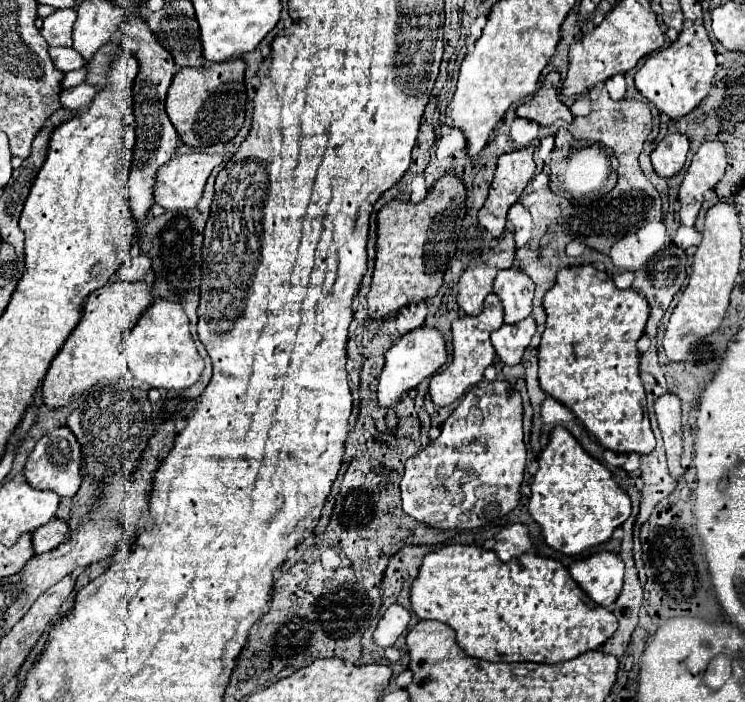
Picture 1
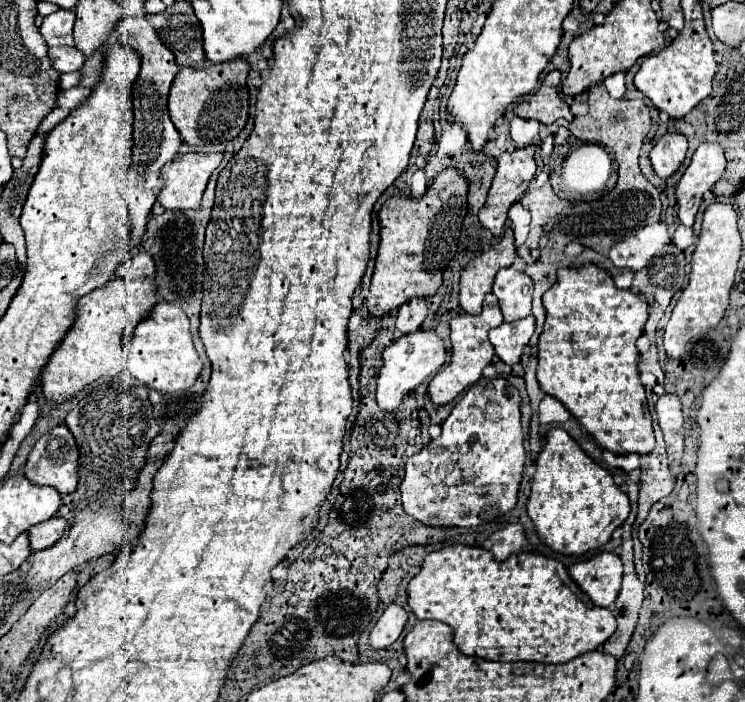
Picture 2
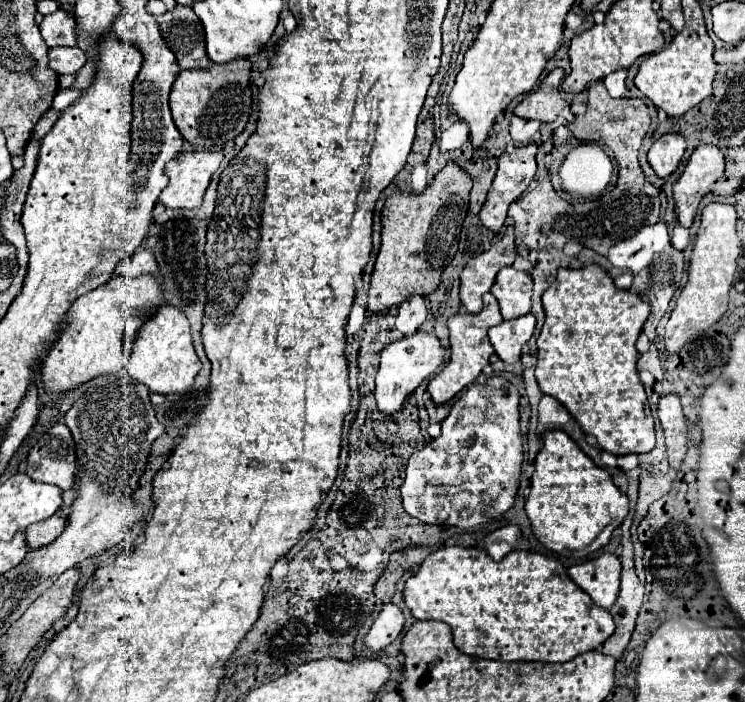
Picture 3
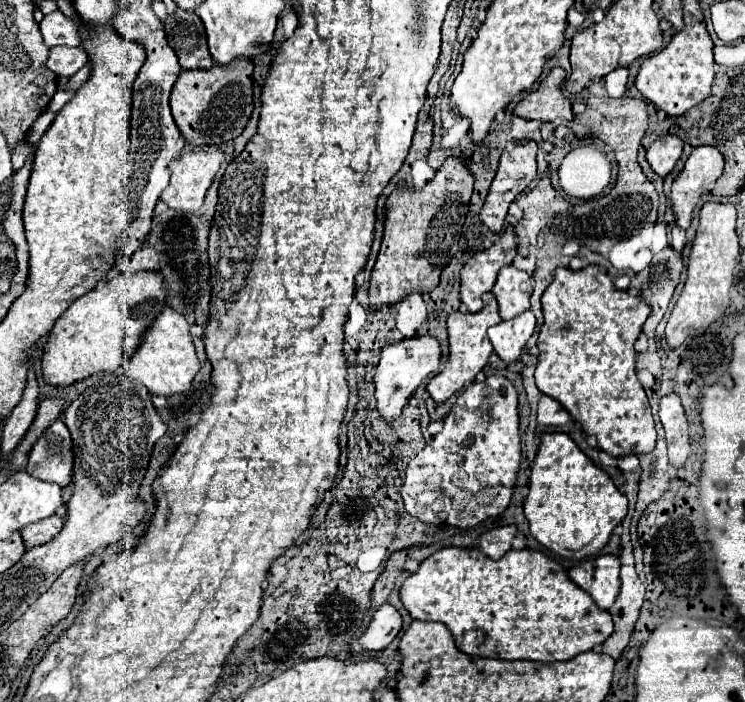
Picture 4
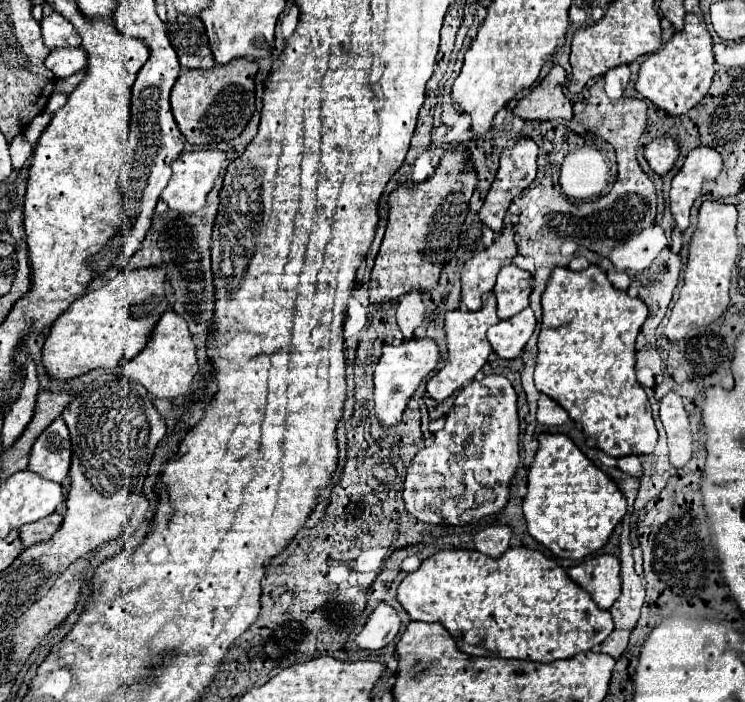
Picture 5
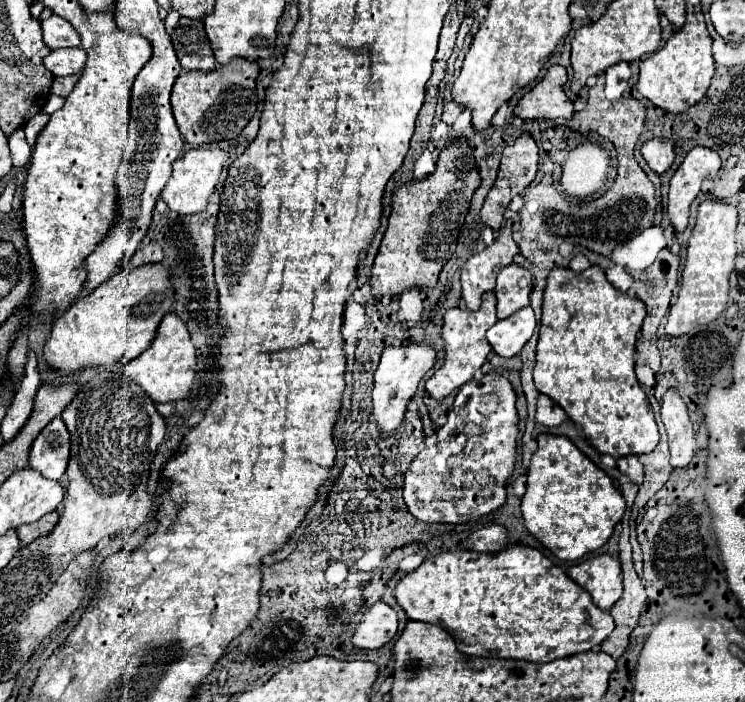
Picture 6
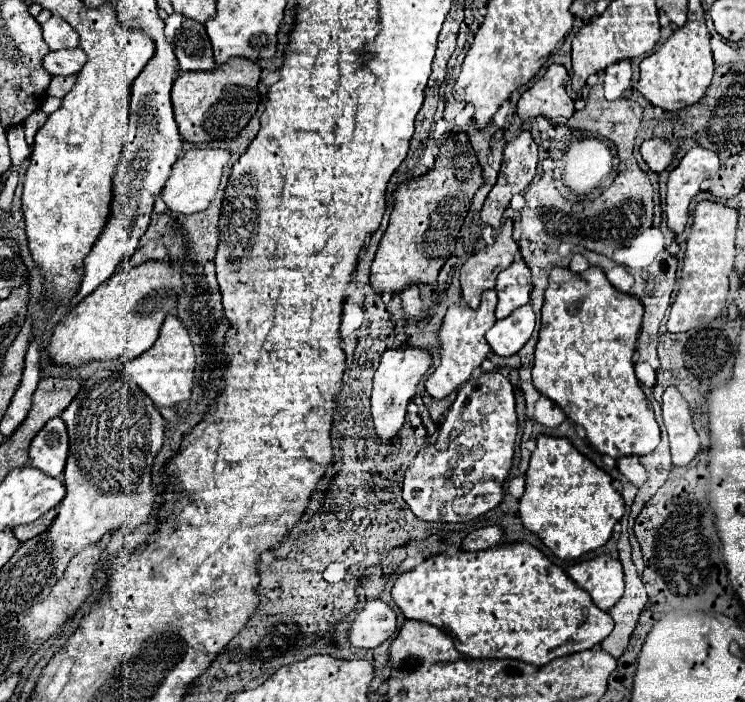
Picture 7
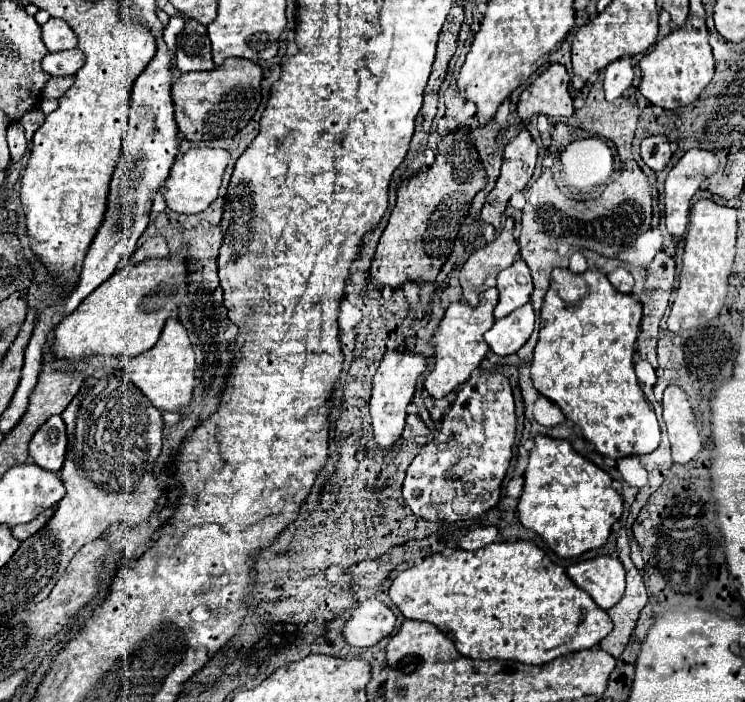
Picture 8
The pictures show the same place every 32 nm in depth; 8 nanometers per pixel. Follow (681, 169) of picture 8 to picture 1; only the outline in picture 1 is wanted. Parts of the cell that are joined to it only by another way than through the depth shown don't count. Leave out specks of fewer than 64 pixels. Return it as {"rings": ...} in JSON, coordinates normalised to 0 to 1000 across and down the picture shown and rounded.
{"rings":[[[945,202],[932,219],[929,234],[913,265],[913,313],[918,322],[932,322],[945,288],[945,274],[956,271],[974,242],[974,217],[969,202]]]}

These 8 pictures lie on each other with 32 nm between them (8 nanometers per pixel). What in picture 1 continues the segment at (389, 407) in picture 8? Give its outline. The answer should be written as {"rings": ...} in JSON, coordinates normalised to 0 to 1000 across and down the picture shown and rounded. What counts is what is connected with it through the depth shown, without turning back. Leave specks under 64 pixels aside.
{"rings":[[[561,464],[550,470],[518,501],[518,519],[510,533],[510,547],[507,547],[507,573],[513,578],[529,578],[542,558],[558,553],[574,536],[583,536],[588,524],[599,519],[599,513],[601,513],[599,490],[596,490],[593,476],[585,467]]]}

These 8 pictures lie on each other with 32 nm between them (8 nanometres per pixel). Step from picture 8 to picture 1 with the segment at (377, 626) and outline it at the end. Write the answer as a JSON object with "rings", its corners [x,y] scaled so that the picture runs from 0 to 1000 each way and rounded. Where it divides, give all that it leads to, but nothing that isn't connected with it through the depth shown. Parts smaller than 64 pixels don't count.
{"rings":[[[526,860],[518,869],[515,880],[507,886],[507,895],[502,900],[502,915],[515,923],[529,920],[529,915],[548,895],[548,889],[550,889],[550,872],[537,860]]]}

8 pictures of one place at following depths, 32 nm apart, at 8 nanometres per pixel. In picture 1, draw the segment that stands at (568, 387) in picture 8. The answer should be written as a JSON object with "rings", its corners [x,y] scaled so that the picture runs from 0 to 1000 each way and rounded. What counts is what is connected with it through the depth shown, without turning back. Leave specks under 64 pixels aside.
{"rings":[[[787,376],[787,379],[770,379],[770,382],[754,382],[749,385],[749,399],[744,405],[744,410],[738,410],[730,422],[730,442],[733,442],[733,470],[728,476],[728,487],[725,487],[725,496],[722,496],[722,513],[725,513],[725,530],[722,530],[722,538],[725,538],[725,550],[728,556],[746,567],[749,573],[754,573],[757,578],[762,578],[776,598],[784,601],[784,607],[805,627],[805,632],[821,644],[854,644],[854,647],[870,647],[878,641],[881,635],[881,627],[878,627],[878,618],[875,618],[875,610],[872,610],[872,598],[870,593],[864,590],[864,573],[867,573],[867,561],[864,561],[864,550],[862,550],[862,541],[859,541],[859,527],[856,527],[856,496],[854,496],[854,487],[856,481],[864,476],[864,464],[867,464],[867,456],[870,456],[870,447],[872,447],[872,439],[870,439],[870,430],[867,425],[862,425],[856,416],[851,416],[848,410],[843,413],[830,413],[821,402],[821,396],[813,390],[813,387],[803,387],[797,379]]]}

